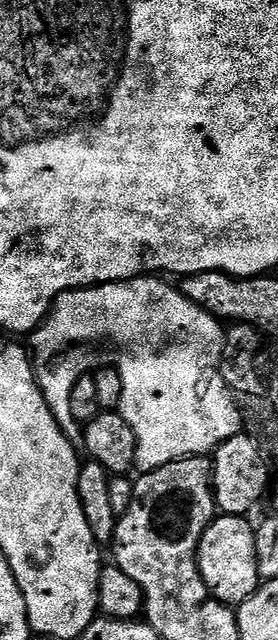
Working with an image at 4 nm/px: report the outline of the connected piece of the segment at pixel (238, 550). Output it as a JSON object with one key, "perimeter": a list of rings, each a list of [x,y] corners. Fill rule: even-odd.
{"perimeter":[[[221,514],[200,532],[194,550],[196,570],[208,587],[209,596],[222,603],[239,605],[256,590],[258,576],[256,573],[256,546],[253,528],[248,527],[247,518],[239,515]]]}

